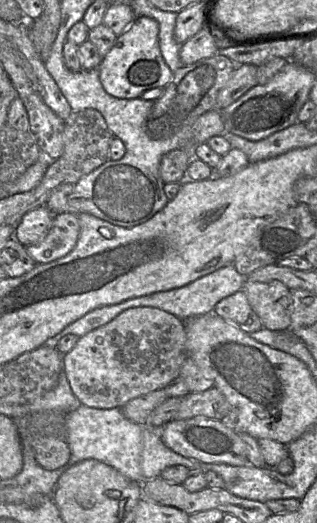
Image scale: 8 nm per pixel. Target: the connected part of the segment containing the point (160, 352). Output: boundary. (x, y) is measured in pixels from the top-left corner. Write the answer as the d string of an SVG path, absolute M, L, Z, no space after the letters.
M134 307L124 310L107 324L79 337L76 345L62 355L62 371L73 394L81 405L111 409L121 408L128 401L164 389L179 377L187 359L186 332L183 320L159 308Z

